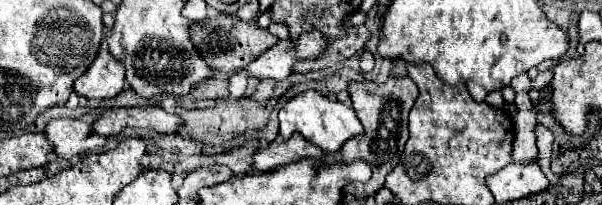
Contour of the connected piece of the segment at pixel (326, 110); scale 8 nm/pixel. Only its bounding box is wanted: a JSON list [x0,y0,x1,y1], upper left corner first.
[279,90,363,152]

